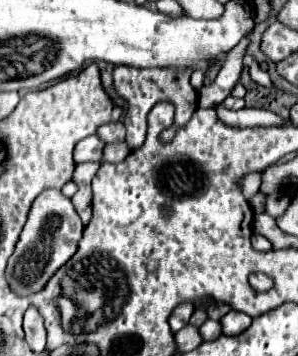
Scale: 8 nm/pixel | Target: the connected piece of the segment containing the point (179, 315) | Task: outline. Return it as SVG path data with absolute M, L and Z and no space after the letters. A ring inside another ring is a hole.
M183 302L183 304L179 304L173 312L171 312L171 316L169 316L169 326L171 326L171 332L175 334L175 332L179 332L187 322L189 322L189 318L191 318L191 314L193 314L193 304L191 302Z

